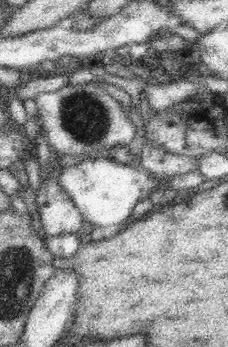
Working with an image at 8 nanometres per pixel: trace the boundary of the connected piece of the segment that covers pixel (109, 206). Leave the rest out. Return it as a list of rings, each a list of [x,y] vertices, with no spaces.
[[[84,159],[78,164],[62,168],[58,176],[58,183],[61,188],[69,195],[69,198],[75,203],[75,207],[79,209],[79,213],[83,216],[84,221],[91,223],[96,227],[118,226],[121,223],[133,222],[131,214],[133,208],[139,201],[149,198],[151,190],[157,186],[157,179],[149,174],[142,166],[138,169],[131,165],[125,165],[119,161],[111,159]]]

